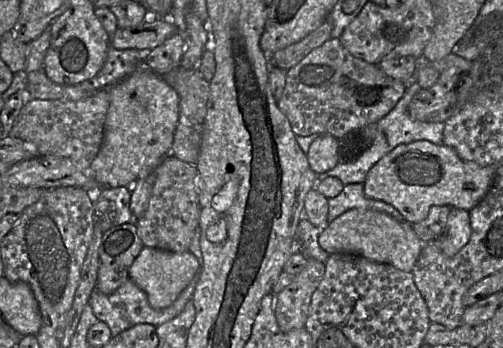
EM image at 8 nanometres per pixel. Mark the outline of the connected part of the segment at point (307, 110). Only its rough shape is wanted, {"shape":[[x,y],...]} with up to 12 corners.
{"shape":[[331,38],[287,71],[296,135],[376,123],[408,83]]}

